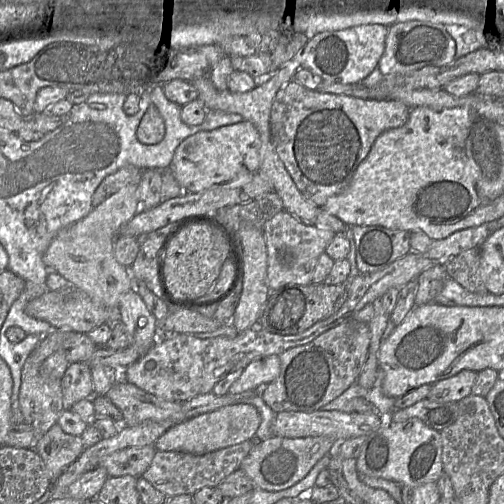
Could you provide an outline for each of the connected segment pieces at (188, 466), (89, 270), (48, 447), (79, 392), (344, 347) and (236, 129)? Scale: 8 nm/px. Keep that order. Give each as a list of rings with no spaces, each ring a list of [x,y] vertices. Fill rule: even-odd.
[[[246,440],[203,455],[157,450],[151,464],[142,474],[142,478],[167,497],[183,494],[193,495],[203,487],[216,487],[223,479],[239,469],[252,447],[252,441]]]
[[[129,184],[121,188],[101,204],[94,207],[86,217],[61,230],[43,255],[43,262],[50,271],[59,273],[73,286],[104,305],[119,306],[122,295],[135,288],[135,280],[132,278],[129,268],[119,264],[115,258],[114,245],[121,227],[128,223],[141,209],[137,188],[137,184]]]
[[[55,423],[35,446],[36,453],[55,481],[86,449],[80,436],[65,433]]]
[[[86,362],[69,363],[61,380],[64,410],[70,410],[78,401],[92,398],[94,385],[90,367]]]
[[[345,321],[316,337],[311,342],[290,348],[280,356],[278,377],[260,389],[263,401],[276,414],[284,411],[312,412],[340,396],[356,382],[370,347],[368,323]]]
[[[246,120],[211,131],[199,131],[181,142],[169,169],[185,193],[202,192],[242,175],[260,172],[261,140],[255,126]]]

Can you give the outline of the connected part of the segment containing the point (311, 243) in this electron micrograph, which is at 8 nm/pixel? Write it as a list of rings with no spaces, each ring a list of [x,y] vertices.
[[[282,210],[263,226],[267,248],[267,285],[269,294],[288,285],[309,285],[320,255],[326,250],[336,233],[307,225],[295,216]]]

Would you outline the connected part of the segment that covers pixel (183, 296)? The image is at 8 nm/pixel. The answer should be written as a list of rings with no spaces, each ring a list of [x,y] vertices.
[[[192,223],[181,229],[169,243],[164,257],[166,286],[174,300],[181,304],[202,301],[202,297],[216,284],[228,254],[227,239],[218,228]]]

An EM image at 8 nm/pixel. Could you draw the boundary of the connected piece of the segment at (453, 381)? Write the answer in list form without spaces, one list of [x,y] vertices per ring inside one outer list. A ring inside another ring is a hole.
[[[462,370],[456,375],[433,384],[427,399],[439,402],[459,402],[471,395],[478,372]]]

